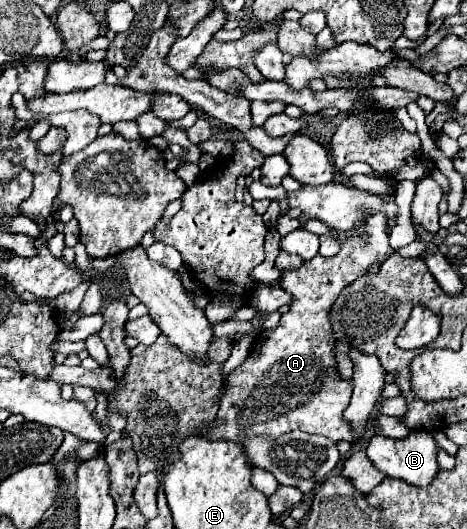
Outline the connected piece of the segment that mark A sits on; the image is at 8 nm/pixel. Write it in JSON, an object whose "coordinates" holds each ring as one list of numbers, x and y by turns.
{"coordinates":[[375,213,353,229,353,235,343,241,339,255,317,255,303,261,297,271,287,271,283,275,279,285,293,295,291,311,281,317,277,329,255,335,249,357,227,377,227,393,217,413,217,419,225,419,225,423,209,431,209,439,239,443,245,437,279,437,293,429,301,429,305,433,325,435,333,441,359,441,357,433,353,433,353,427,349,427,349,421,343,417,353,387,351,379,343,379,337,371,329,309,345,285,351,285,371,265,385,261,389,255,393,255,393,251,385,231,385,213]]}

